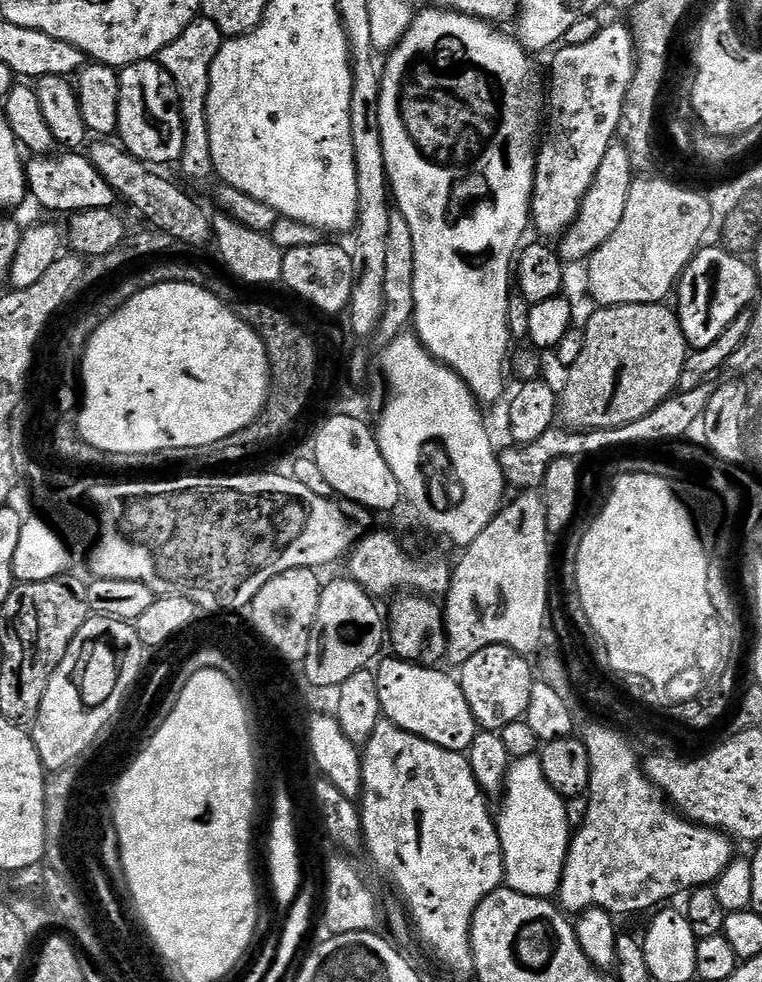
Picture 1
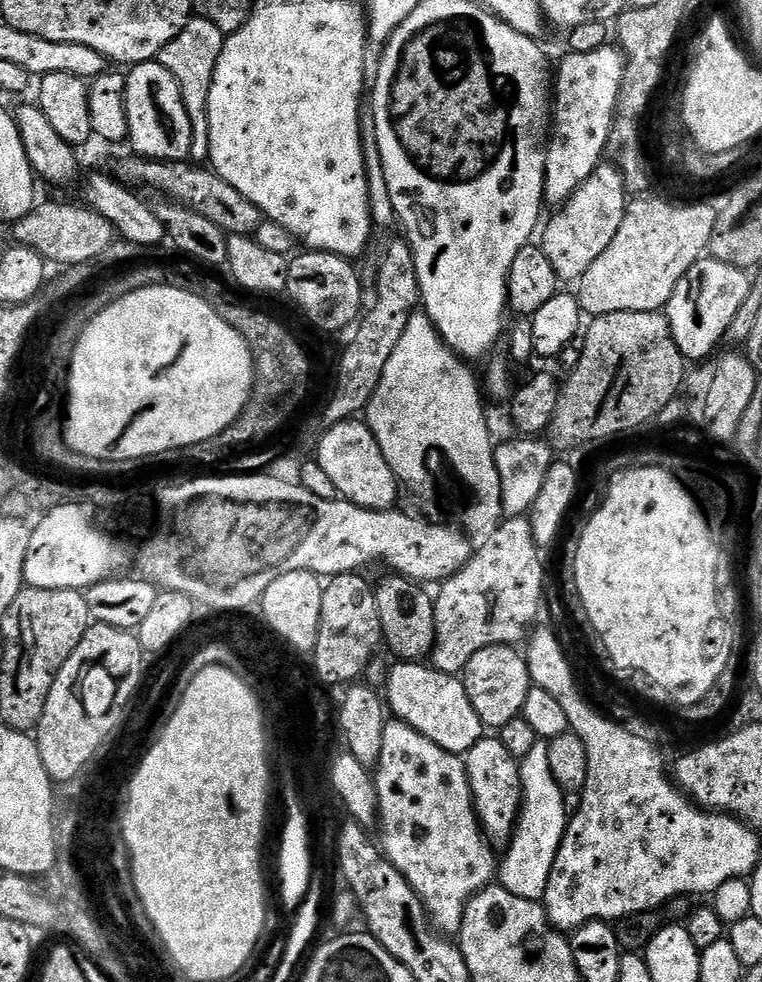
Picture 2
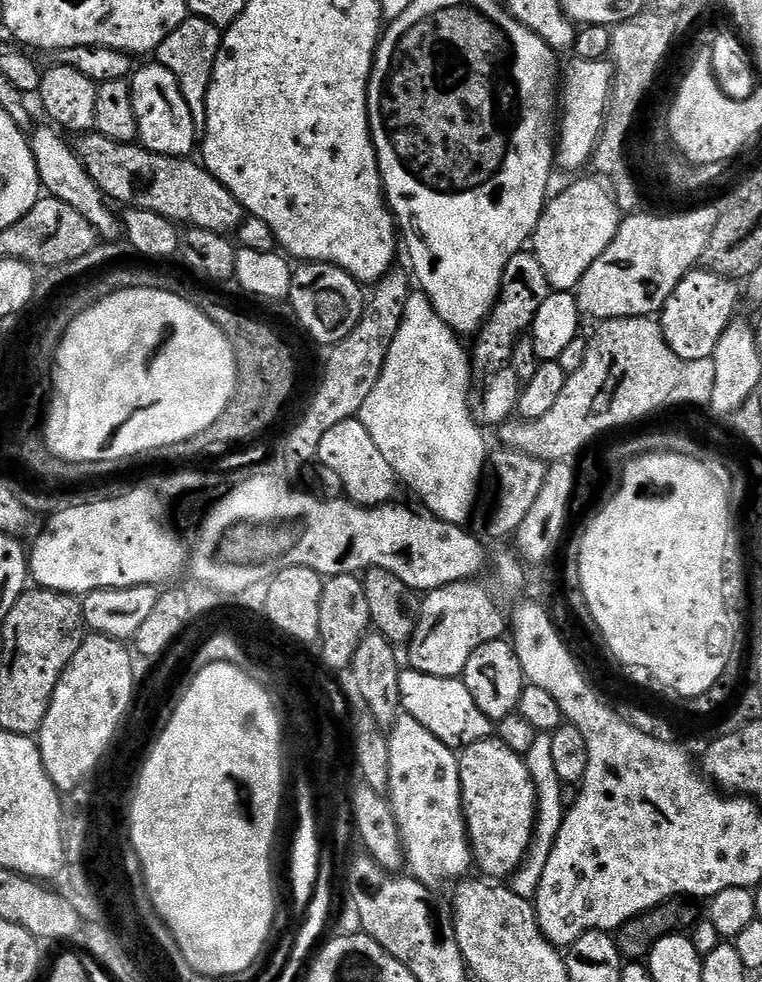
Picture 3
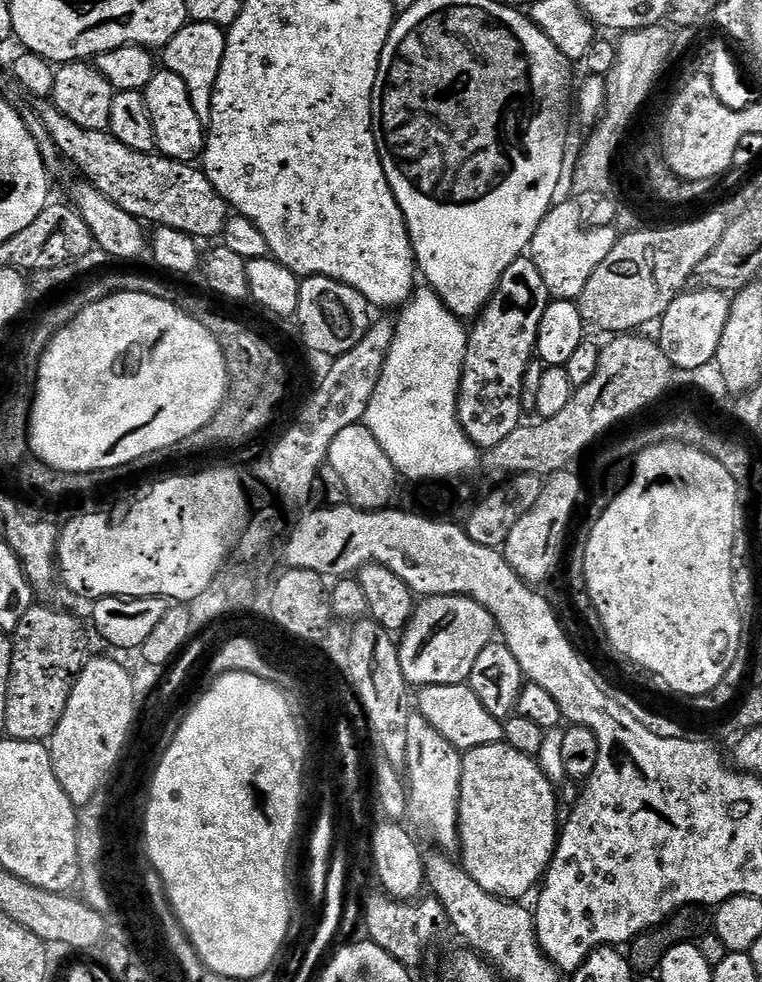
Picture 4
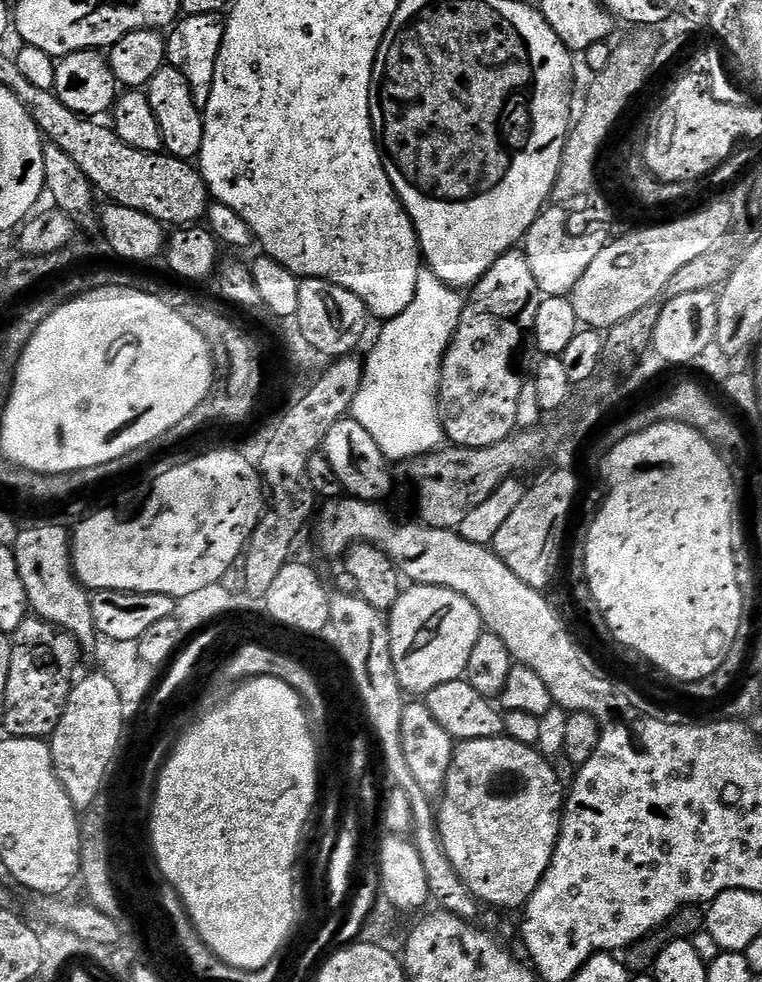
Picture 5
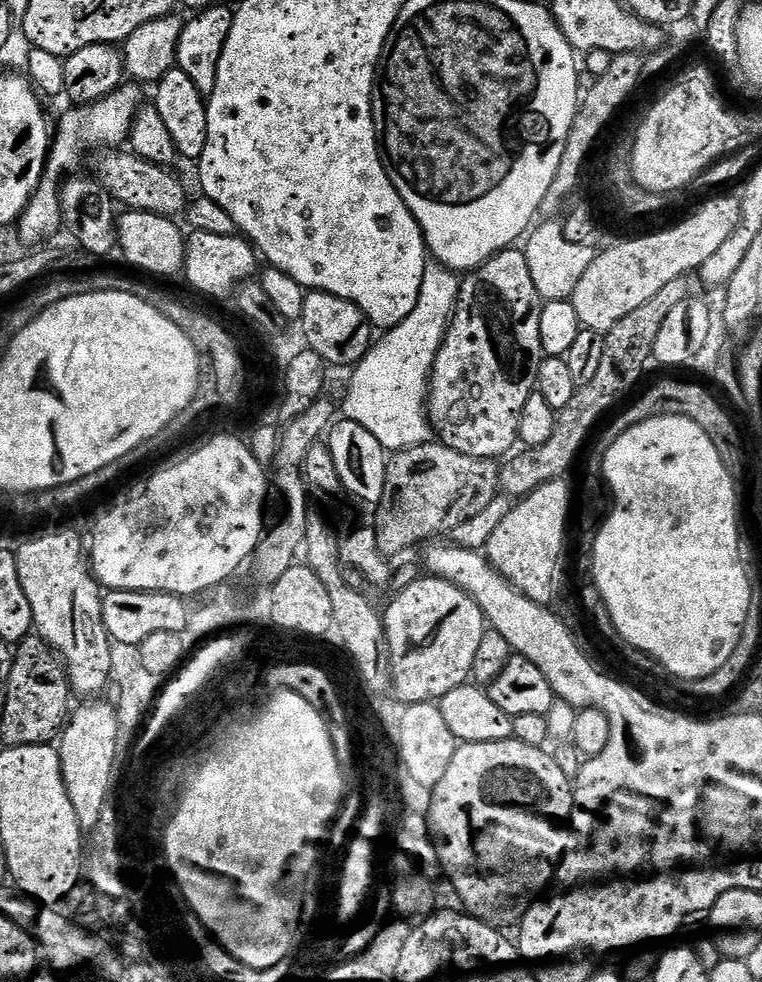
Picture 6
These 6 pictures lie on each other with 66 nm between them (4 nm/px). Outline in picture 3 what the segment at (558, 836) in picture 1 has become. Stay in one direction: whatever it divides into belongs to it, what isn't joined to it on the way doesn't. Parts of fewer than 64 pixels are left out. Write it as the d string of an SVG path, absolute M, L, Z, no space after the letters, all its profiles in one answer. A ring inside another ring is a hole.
M537 735L534 746L530 746L526 757L528 769L536 787L536 830L532 833L532 841L528 847L528 853L524 855L524 863L510 877L510 887L514 894L518 894L527 900L532 900L535 897L538 886L542 882L542 870L546 870L546 862L550 862L552 847L556 841L558 830L564 821L566 811L561 799L560 779L558 773L554 770L554 758L550 754L551 745L551 735Z

